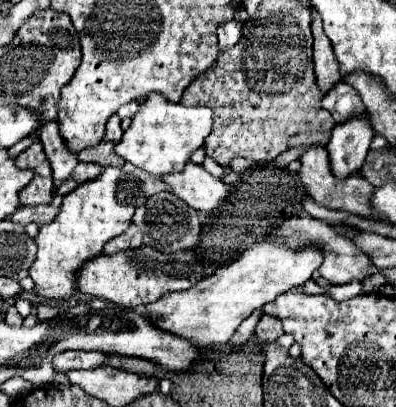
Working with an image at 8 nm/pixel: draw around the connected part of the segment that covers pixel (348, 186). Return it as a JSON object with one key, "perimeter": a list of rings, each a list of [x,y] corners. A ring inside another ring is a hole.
{"perimeter":[[[322,146],[306,148],[300,154],[300,170],[298,170],[298,176],[302,180],[302,186],[304,186],[306,194],[312,196],[316,204],[326,206],[326,208],[332,208],[332,210],[342,210],[342,212],[348,212],[348,214],[356,214],[360,218],[370,218],[372,216],[370,198],[374,194],[374,186],[370,186],[358,174],[352,174],[352,176],[348,176],[344,180],[336,178],[332,174],[332,170],[330,170],[330,160],[328,160],[326,148],[322,148]]]}

